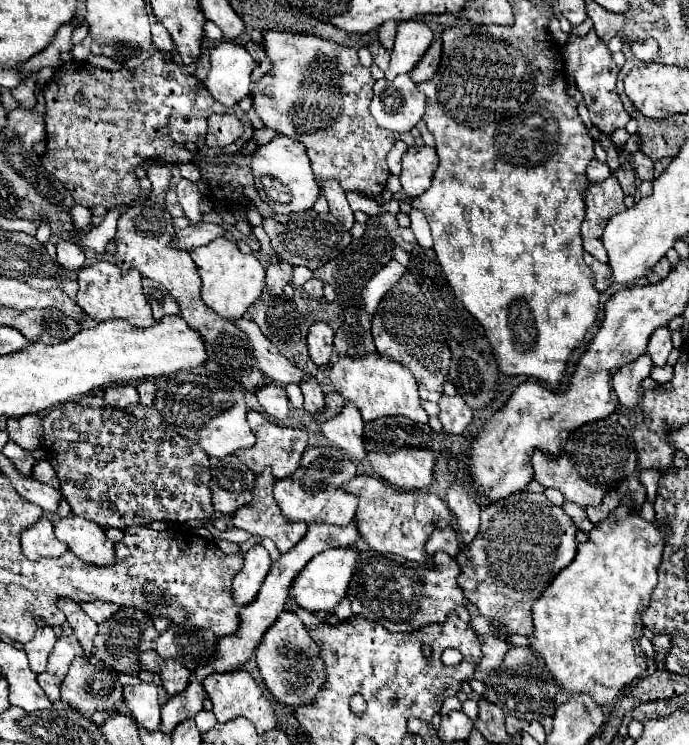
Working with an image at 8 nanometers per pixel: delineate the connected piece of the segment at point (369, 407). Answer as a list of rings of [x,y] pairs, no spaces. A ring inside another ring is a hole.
[[[377,352],[363,354],[357,358],[339,356],[337,360],[333,360],[329,378],[345,400],[357,404],[365,422],[371,422],[381,416],[407,416],[417,424],[427,424],[429,420],[427,412],[419,404],[419,394],[417,394],[417,384],[413,374],[397,360],[383,358]]]

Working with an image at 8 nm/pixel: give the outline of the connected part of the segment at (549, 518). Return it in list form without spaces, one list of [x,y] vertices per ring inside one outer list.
[[[517,492],[499,502],[487,504],[481,508],[481,526],[475,540],[457,556],[461,566],[459,586],[465,590],[465,596],[483,616],[491,616],[501,620],[509,634],[533,634],[533,620],[531,620],[531,606],[533,602],[547,590],[553,578],[573,562],[577,542],[575,542],[577,526],[573,520],[563,512],[563,508],[553,506],[545,494],[533,492]]]

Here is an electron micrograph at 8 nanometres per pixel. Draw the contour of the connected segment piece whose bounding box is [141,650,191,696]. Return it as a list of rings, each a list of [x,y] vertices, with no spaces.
[[[149,650],[149,652],[141,654],[141,666],[147,668],[147,670],[153,670],[157,674],[161,674],[163,688],[167,690],[169,696],[175,696],[175,694],[183,692],[189,686],[191,670],[185,668],[175,658],[161,658],[161,656],[157,656],[155,650]]]

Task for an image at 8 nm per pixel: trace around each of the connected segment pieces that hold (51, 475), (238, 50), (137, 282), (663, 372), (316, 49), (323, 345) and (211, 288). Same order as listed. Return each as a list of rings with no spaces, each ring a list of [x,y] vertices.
[[[37,460],[37,464],[33,466],[33,474],[31,476],[37,478],[37,480],[41,480],[41,482],[51,484],[53,488],[59,488],[59,478],[57,478],[53,466],[47,460]]]
[[[221,40],[209,48],[209,62],[211,68],[205,88],[217,102],[231,108],[251,92],[249,76],[253,72],[255,60],[245,50],[245,46],[231,40]]]
[[[95,262],[93,266],[83,266],[77,276],[79,282],[79,294],[77,294],[77,304],[97,322],[109,320],[109,318],[123,318],[129,324],[137,328],[149,328],[153,324],[151,316],[151,306],[143,296],[141,290],[141,274],[135,268],[129,268],[123,272],[119,266],[109,264],[109,262]]]
[[[669,364],[651,370],[651,378],[653,378],[657,384],[665,384],[671,376],[673,376],[673,366],[669,366]]]
[[[263,30],[263,46],[271,70],[253,84],[253,108],[263,124],[307,146],[317,184],[323,180],[337,180],[345,192],[359,192],[367,198],[377,198],[385,190],[391,174],[385,156],[395,144],[395,136],[391,130],[381,128],[369,112],[375,80],[369,68],[361,66],[357,50],[317,36],[279,30]]]
[[[323,322],[313,324],[307,334],[307,348],[309,348],[311,360],[317,366],[329,364],[333,354],[333,330]]]
[[[215,238],[215,242],[191,250],[191,258],[199,268],[199,276],[203,282],[201,298],[221,318],[241,318],[247,312],[247,308],[259,298],[265,286],[265,268],[257,260],[257,256],[243,254],[237,248],[237,244],[227,238]]]

